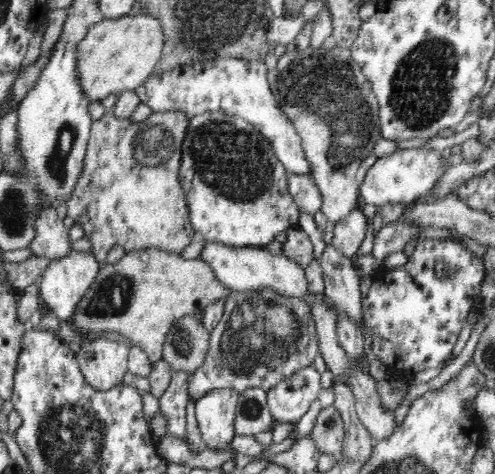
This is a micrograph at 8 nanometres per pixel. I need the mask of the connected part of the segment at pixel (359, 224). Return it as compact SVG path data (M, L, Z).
M358 209L350 212L340 223L334 226L332 245L344 257L352 257L359 250L367 232L367 218Z

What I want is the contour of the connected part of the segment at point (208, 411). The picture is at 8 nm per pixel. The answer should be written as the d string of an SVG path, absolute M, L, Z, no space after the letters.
M214 389L195 401L198 430L205 448L226 452L234 440L235 408L239 392L232 389Z

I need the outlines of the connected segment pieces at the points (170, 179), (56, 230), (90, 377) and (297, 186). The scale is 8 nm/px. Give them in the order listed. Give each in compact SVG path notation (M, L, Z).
M176 111L152 112L139 123L131 123L106 112L98 122L92 121L90 140L84 170L73 192L65 202L67 215L77 220L93 247L93 255L104 261L114 246L122 246L125 253L145 248L181 255L196 234L189 216L186 192L180 180L182 142L190 119L186 113Z
M47 206L46 209L43 209L37 221L37 234L31 243L30 250L33 255L44 256L51 261L56 258L64 258L73 252L69 229L57 216L55 208Z
M109 338L82 345L76 356L86 381L94 388L110 388L110 385L122 383L129 370L129 347L111 342Z
M288 174L288 190L300 212L315 215L322 208L322 195L310 175Z

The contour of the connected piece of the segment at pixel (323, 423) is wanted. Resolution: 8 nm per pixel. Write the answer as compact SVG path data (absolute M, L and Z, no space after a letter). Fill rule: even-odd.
M334 405L320 410L311 434L320 454L338 456L345 437L345 428L341 414Z

